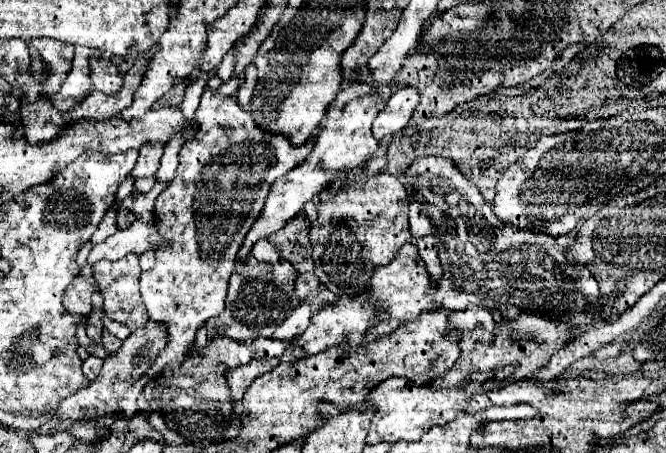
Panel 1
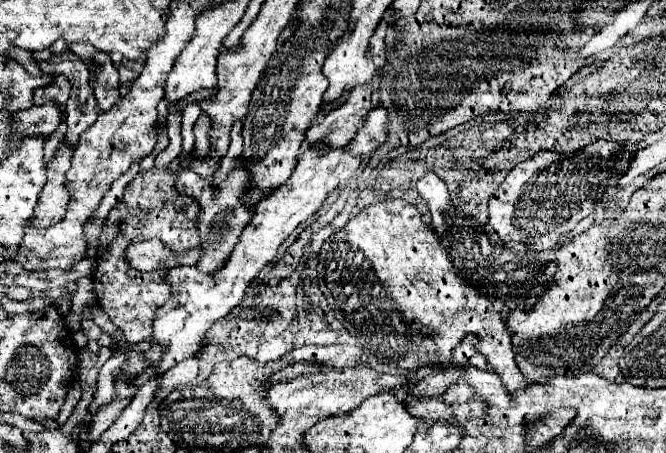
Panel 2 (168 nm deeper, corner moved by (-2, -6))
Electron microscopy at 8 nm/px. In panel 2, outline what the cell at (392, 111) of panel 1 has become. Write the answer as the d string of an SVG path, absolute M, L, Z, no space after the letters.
M376 107L364 127L356 133L356 137L346 145L354 155L368 155L376 151L380 145L384 145L388 139L388 109Z

